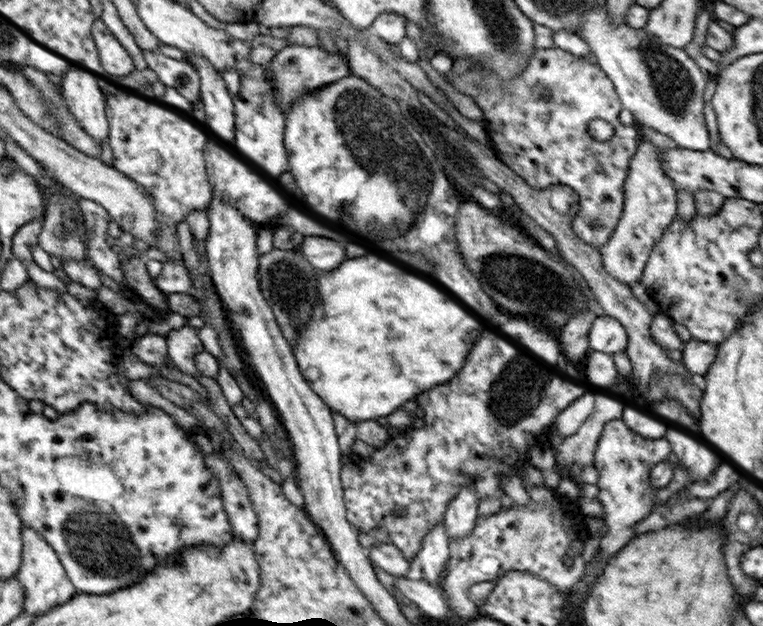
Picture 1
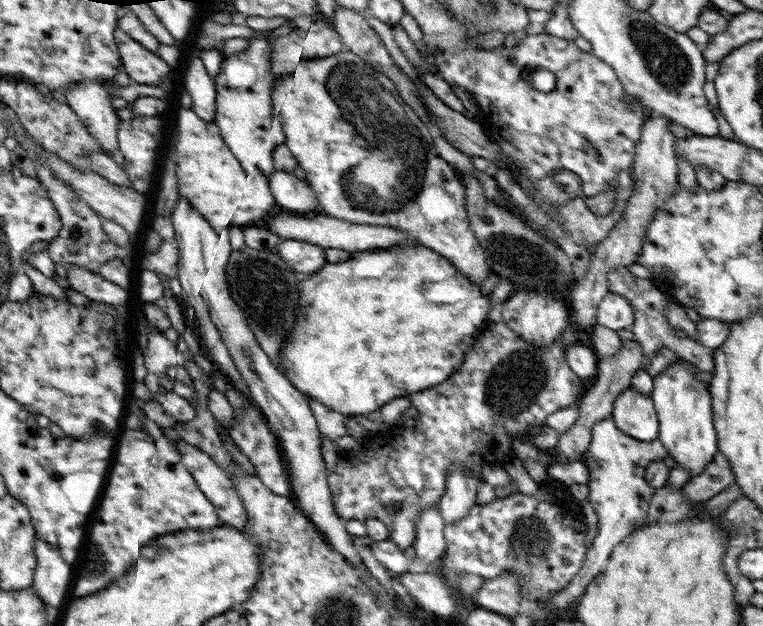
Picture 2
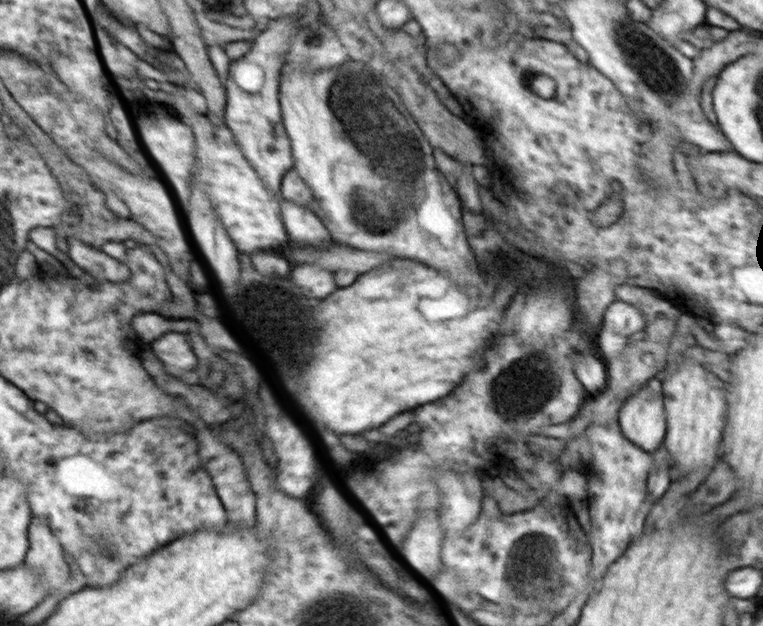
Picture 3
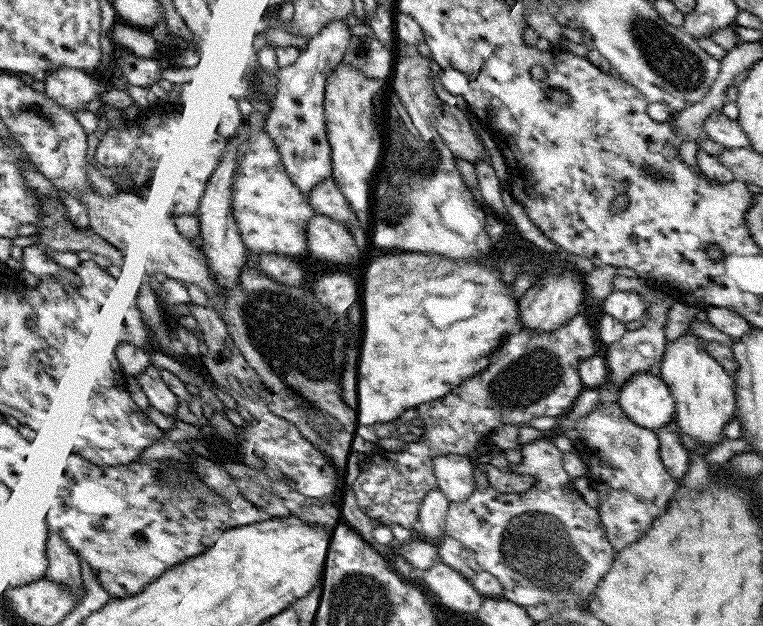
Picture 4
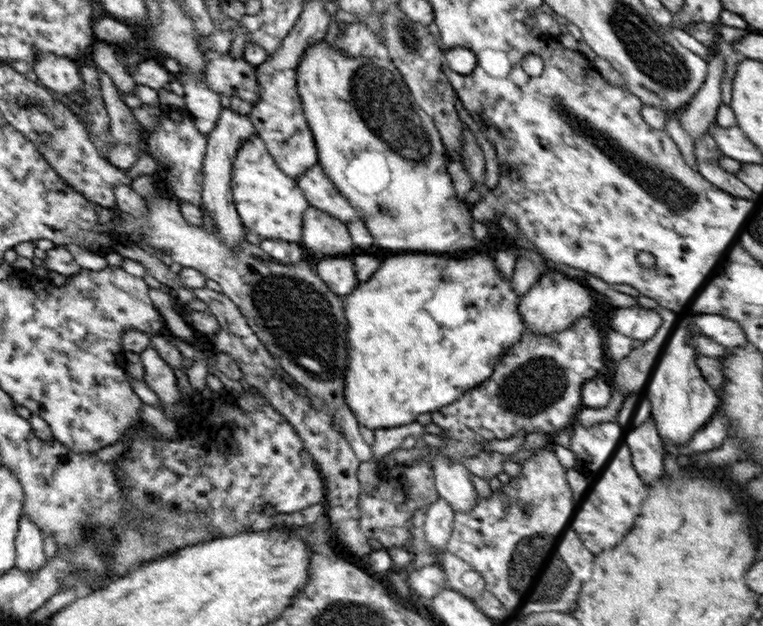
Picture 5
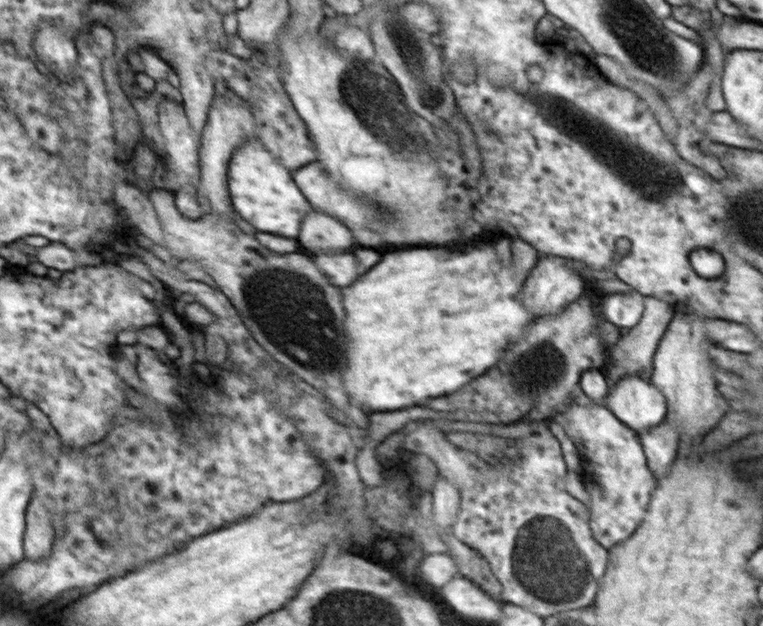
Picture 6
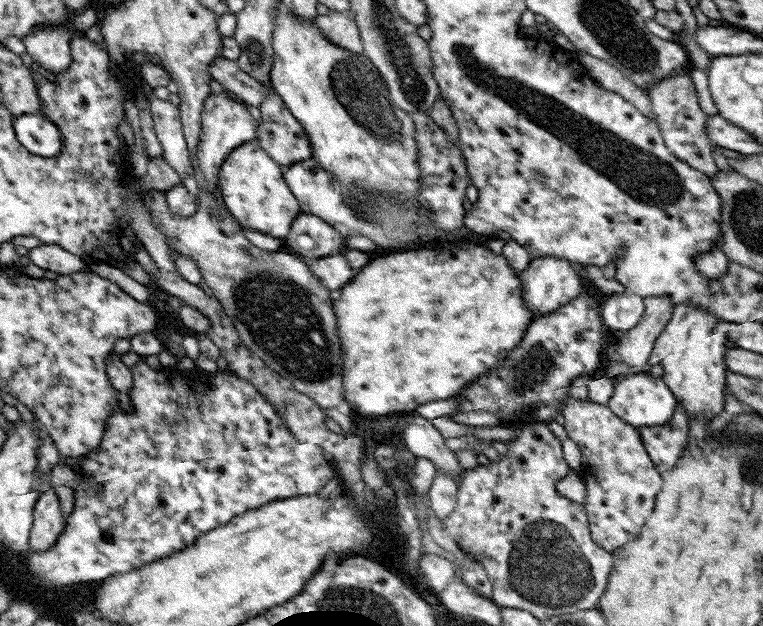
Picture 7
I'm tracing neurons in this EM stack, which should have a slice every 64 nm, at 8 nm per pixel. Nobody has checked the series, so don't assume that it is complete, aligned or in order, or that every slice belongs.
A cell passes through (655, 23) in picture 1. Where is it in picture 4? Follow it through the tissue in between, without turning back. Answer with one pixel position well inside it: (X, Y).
(716, 10)

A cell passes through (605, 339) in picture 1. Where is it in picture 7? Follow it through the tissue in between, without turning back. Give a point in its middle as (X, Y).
(622, 312)

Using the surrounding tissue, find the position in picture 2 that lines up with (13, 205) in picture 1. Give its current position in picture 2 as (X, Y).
(23, 220)

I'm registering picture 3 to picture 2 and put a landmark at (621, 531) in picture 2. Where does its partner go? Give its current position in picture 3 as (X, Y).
(615, 551)

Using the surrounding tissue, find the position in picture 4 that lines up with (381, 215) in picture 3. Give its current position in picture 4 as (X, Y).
(393, 208)

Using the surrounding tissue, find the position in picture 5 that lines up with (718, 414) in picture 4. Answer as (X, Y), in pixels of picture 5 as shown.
(693, 424)

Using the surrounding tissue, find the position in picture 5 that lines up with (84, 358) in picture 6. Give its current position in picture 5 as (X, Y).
(89, 367)

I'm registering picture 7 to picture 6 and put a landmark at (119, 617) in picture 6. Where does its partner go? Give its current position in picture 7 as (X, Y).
(125, 611)

